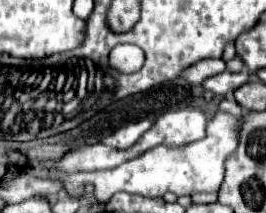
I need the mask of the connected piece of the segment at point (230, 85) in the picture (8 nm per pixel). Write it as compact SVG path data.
M223 71L219 75L213 75L213 77L207 77L201 85L215 93L215 95L225 95L229 91L235 91L237 87L241 87L243 83L249 81L249 73L247 71L239 71L239 73L229 73L229 71Z

